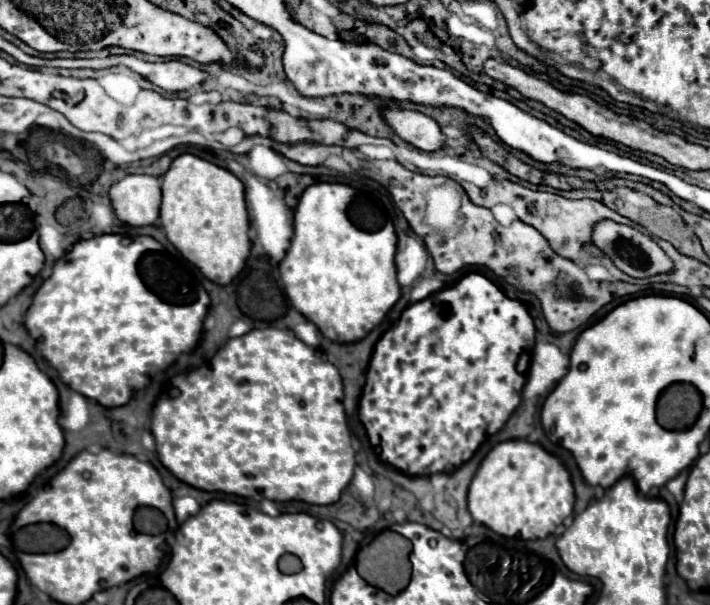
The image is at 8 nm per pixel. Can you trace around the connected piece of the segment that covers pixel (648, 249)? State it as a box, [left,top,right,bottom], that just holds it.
[592,220,674,278]

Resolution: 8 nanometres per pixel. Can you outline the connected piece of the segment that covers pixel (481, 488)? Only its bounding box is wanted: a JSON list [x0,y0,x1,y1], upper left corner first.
[468,440,574,538]

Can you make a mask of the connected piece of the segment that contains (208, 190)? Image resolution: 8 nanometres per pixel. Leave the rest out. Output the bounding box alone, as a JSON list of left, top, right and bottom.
[160,154,250,284]

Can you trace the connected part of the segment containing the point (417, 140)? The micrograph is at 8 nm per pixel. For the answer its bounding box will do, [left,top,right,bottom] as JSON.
[384,110,446,152]

